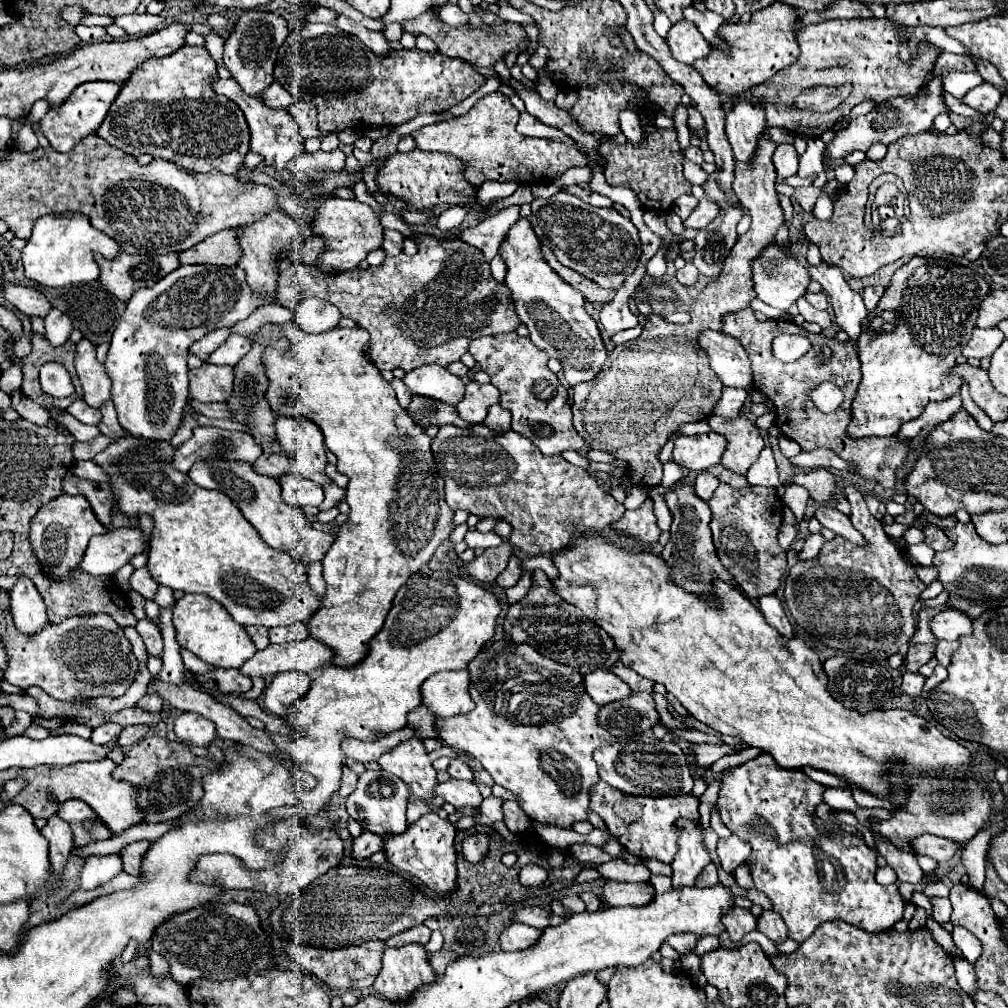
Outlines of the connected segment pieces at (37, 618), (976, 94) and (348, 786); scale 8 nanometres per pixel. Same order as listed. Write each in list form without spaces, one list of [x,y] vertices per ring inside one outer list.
[[[18,575],[18,583],[10,591],[10,609],[16,627],[26,635],[40,631],[48,623],[46,605],[26,575]]]
[[[988,83],[978,85],[976,89],[968,91],[964,97],[964,103],[970,105],[972,109],[980,111],[982,115],[992,113],[1000,105],[1000,101],[1002,101],[1002,93],[994,85],[988,85]]]
[[[344,767],[344,769],[342,769],[342,781],[340,781],[340,791],[338,791],[338,795],[340,795],[340,797],[348,797],[348,795],[356,789],[356,783],[358,783],[358,775],[356,775],[352,769]]]

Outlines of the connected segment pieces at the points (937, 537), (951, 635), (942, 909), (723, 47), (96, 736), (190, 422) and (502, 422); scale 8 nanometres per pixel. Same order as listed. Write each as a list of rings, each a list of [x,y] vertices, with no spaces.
[[[928,525],[928,527],[924,527],[922,531],[924,531],[924,535],[926,535],[924,543],[928,543],[934,551],[946,551],[948,547],[952,547],[950,539],[946,537],[946,533],[944,533],[940,527],[936,527],[936,525]]]
[[[946,609],[930,621],[930,627],[932,627],[932,633],[936,639],[956,641],[956,639],[972,633],[972,619],[962,611]]]
[[[930,897],[930,903],[932,903],[932,917],[942,925],[950,919],[950,913],[952,913],[952,907],[950,907],[950,901],[944,899],[944,897]]]
[[[688,7],[688,9],[684,9],[684,17],[698,27],[698,31],[704,35],[704,39],[714,49],[728,55],[728,43],[726,43],[726,39],[720,39],[720,27],[724,25],[724,19],[720,19],[720,15],[716,15],[712,11],[700,13],[694,7]]]
[[[104,723],[104,725],[100,725],[100,727],[96,727],[96,729],[92,731],[92,737],[90,737],[90,739],[92,739],[96,745],[106,745],[106,743],[110,743],[120,731],[122,731],[120,725],[116,725],[116,723]]]
[[[190,417],[190,419],[186,419],[186,421],[184,421],[184,425],[176,431],[176,435],[170,439],[170,443],[172,443],[172,445],[176,445],[176,447],[178,447],[178,445],[182,445],[182,443],[192,435],[192,427],[196,427],[196,425],[198,425],[198,423],[196,423],[192,417]]]
[[[496,403],[496,405],[490,407],[488,417],[484,419],[484,425],[488,425],[490,429],[494,429],[496,433],[504,433],[504,431],[510,429],[510,419],[512,419],[510,411],[504,409],[504,407],[500,407],[500,405]]]

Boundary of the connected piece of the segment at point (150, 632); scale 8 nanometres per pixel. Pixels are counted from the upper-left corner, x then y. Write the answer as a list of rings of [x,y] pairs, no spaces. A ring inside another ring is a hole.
[[[148,617],[140,619],[136,625],[136,631],[144,639],[146,651],[150,655],[162,655],[162,637],[160,637],[160,629],[154,625],[154,621],[150,621]]]

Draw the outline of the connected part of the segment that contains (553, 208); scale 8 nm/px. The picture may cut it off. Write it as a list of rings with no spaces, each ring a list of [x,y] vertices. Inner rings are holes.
[[[560,191],[550,199],[534,199],[530,223],[538,239],[548,243],[562,265],[592,279],[604,289],[620,289],[640,259],[640,237],[630,219],[624,219],[612,207],[602,209],[584,203],[568,191]]]

